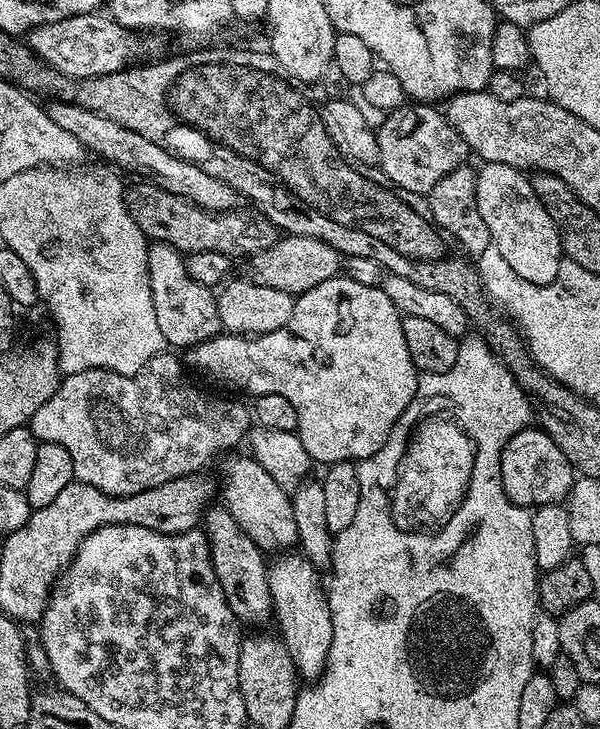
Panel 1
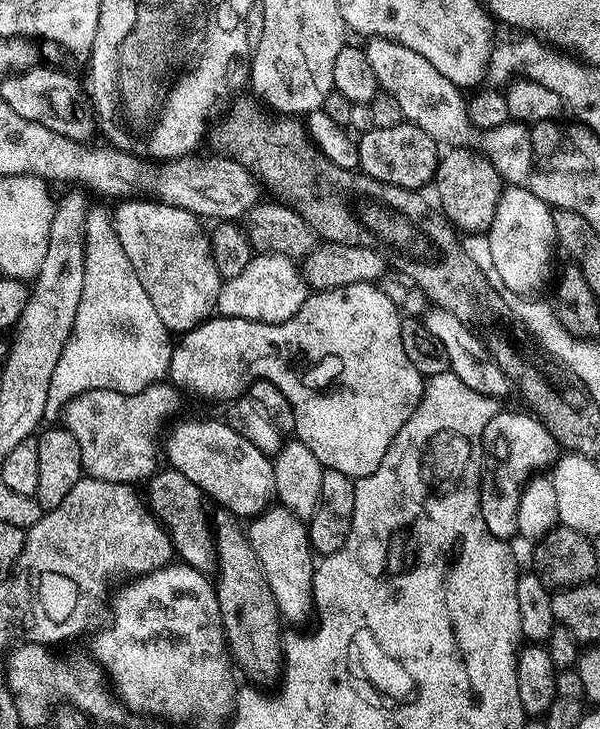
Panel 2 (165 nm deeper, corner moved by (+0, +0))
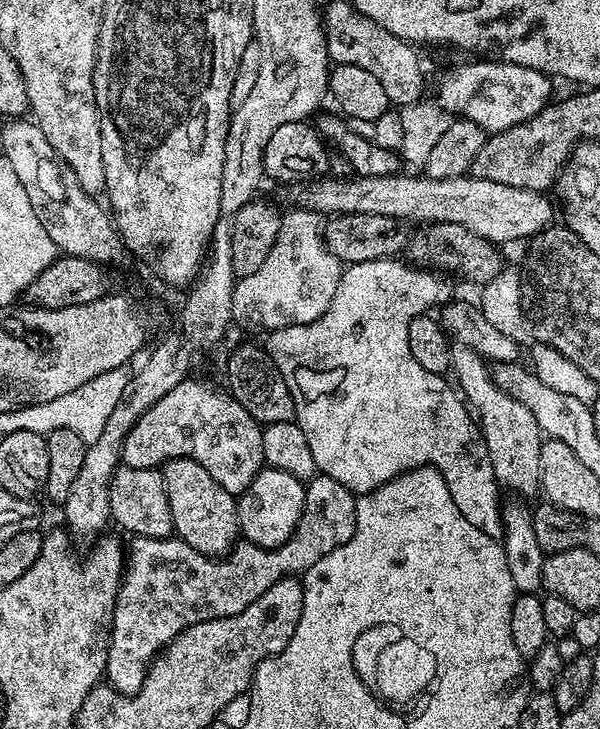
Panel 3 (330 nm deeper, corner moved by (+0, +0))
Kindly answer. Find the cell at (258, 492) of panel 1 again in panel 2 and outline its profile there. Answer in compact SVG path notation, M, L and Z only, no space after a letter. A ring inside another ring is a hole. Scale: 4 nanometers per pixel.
M223 419L216 420L184 420L181 424L176 424L168 432L168 437L162 440L162 456L166 461L167 467L174 469L175 472L186 474L190 482L194 482L200 487L201 492L209 501L212 500L223 511L232 513L237 518L251 518L259 516L265 508L273 503L276 487L274 486L274 470L269 453L258 450L254 442L242 438L230 426L225 424Z

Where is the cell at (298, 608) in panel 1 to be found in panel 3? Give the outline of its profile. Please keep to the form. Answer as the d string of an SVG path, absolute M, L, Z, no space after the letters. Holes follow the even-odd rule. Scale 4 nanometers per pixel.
M263 467L254 482L236 501L240 536L263 548L277 548L287 542L298 526L304 509L305 481L286 474L281 468Z

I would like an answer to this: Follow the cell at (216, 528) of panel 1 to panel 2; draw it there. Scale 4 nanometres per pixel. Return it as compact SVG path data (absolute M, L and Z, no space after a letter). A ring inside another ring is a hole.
M169 467L157 471L147 481L146 487L148 487L146 504L151 514L164 528L166 535L172 540L173 553L190 567L205 574L211 573L216 566L216 550L213 533L210 531L209 525L208 528L205 525L206 497L200 487L194 482L190 482L190 478L186 478L186 474L175 472Z

